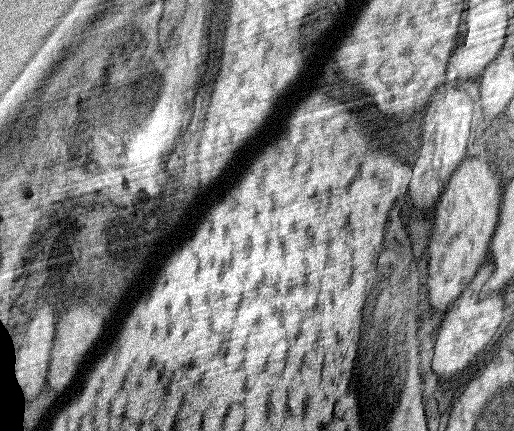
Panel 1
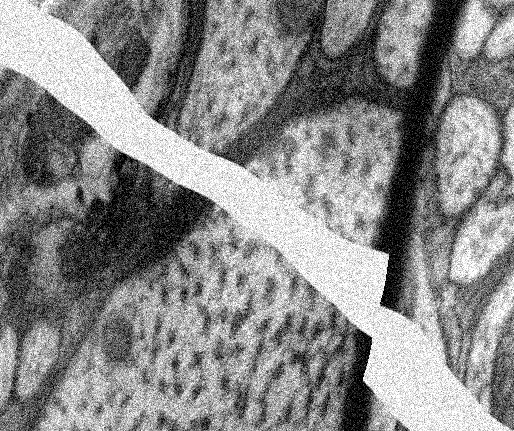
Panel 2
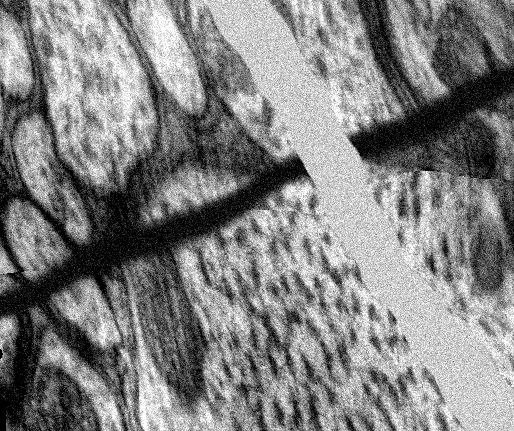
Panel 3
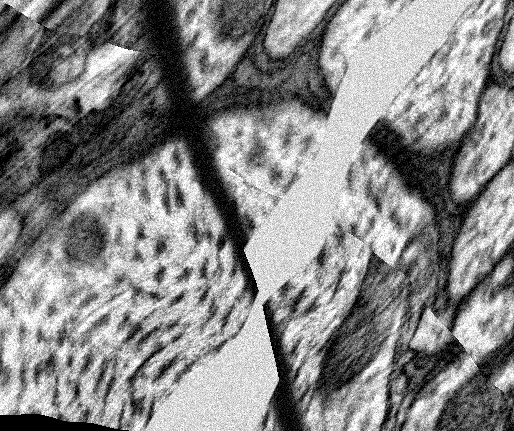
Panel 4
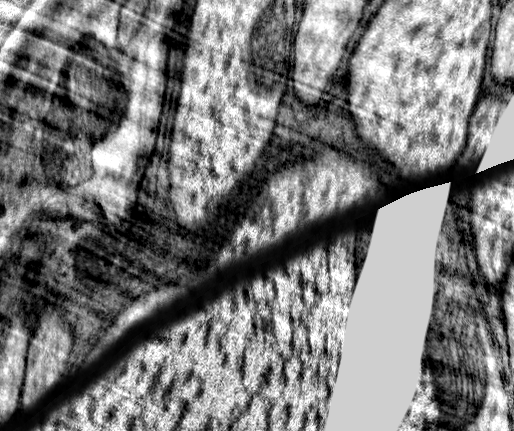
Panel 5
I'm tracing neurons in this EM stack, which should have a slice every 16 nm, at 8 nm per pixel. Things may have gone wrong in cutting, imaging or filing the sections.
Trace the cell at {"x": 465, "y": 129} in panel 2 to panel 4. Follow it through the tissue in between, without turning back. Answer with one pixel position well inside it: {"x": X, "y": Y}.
{"x": 497, "y": 216}

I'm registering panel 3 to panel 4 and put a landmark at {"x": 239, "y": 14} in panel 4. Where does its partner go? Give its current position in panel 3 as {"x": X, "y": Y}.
{"x": 231, "y": 67}

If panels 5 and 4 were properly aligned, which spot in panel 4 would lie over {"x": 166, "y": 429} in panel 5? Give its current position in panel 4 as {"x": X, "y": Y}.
{"x": 133, "y": 368}

